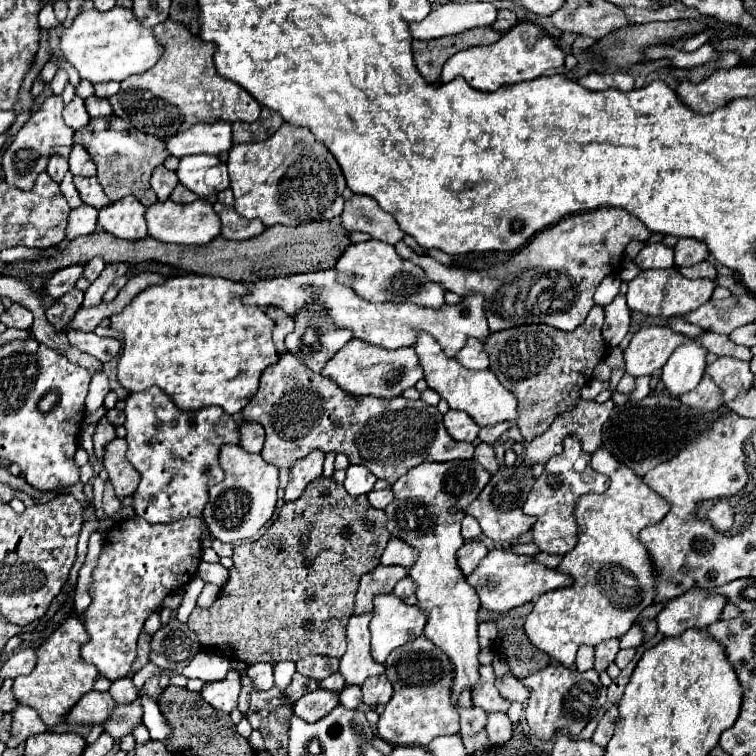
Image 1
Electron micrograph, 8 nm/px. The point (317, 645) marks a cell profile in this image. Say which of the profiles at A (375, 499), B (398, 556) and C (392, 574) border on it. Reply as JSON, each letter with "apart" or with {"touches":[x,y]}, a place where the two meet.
{"A":{"touches":[372,506]},"B":{"touches":[383,550]},"C":{"touches":[358,586]}}

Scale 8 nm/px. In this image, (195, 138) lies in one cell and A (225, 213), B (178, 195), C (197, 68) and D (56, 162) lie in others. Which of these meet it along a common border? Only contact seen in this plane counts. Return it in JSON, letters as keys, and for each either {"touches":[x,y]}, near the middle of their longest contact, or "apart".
{"A":"apart","B":"apart","C":{"touches":[198,123]},"D":"apart"}

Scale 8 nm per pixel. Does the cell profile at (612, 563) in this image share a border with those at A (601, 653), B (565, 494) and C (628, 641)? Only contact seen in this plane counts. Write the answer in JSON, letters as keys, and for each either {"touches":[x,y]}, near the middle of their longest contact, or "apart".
{"A":{"touches":[605,640]},"B":{"touches":[585,494]},"C":{"touches":[626,631]}}

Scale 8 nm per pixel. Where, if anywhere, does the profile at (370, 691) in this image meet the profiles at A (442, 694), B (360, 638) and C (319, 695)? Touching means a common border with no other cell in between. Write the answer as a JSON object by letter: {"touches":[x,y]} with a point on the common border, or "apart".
{"A":{"touches":[392,687]},"B":{"touches":[370,677]},"C":"apart"}

